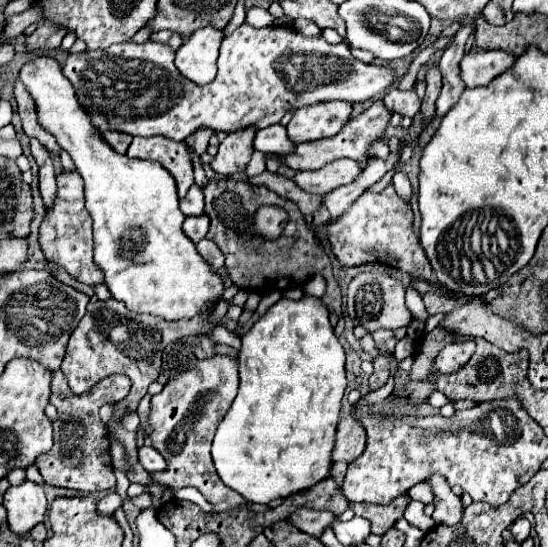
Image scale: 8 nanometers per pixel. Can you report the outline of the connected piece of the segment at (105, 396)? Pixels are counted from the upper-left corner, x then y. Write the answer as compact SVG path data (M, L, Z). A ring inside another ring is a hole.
M61 371L53 373L51 383L51 403L57 407L57 419L53 421L53 437L55 443L49 453L37 457L35 465L39 467L45 483L57 487L69 487L83 493L95 491L111 491L117 485L113 465L109 459L109 443L105 443L105 431L101 431L101 419L97 419L97 411L103 403L121 401L129 393L131 381L125 375L109 375L101 379L93 389L83 395L75 395L67 379Z

